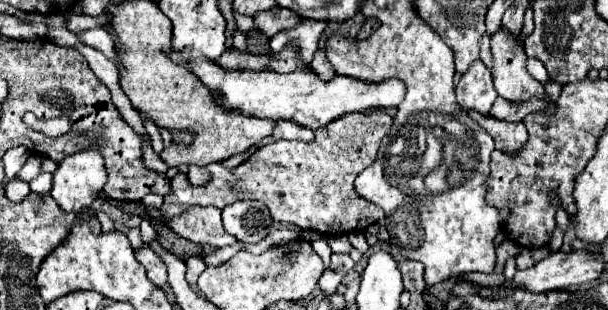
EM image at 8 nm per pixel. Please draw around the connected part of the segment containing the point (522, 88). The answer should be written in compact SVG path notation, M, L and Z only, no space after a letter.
M501 28L491 38L491 52L495 64L493 82L497 94L509 102L527 102L533 96L541 96L547 102L547 108L543 112L551 116L555 112L555 102L547 100L543 84L527 72L527 56L517 44L517 36L511 36L507 30Z

